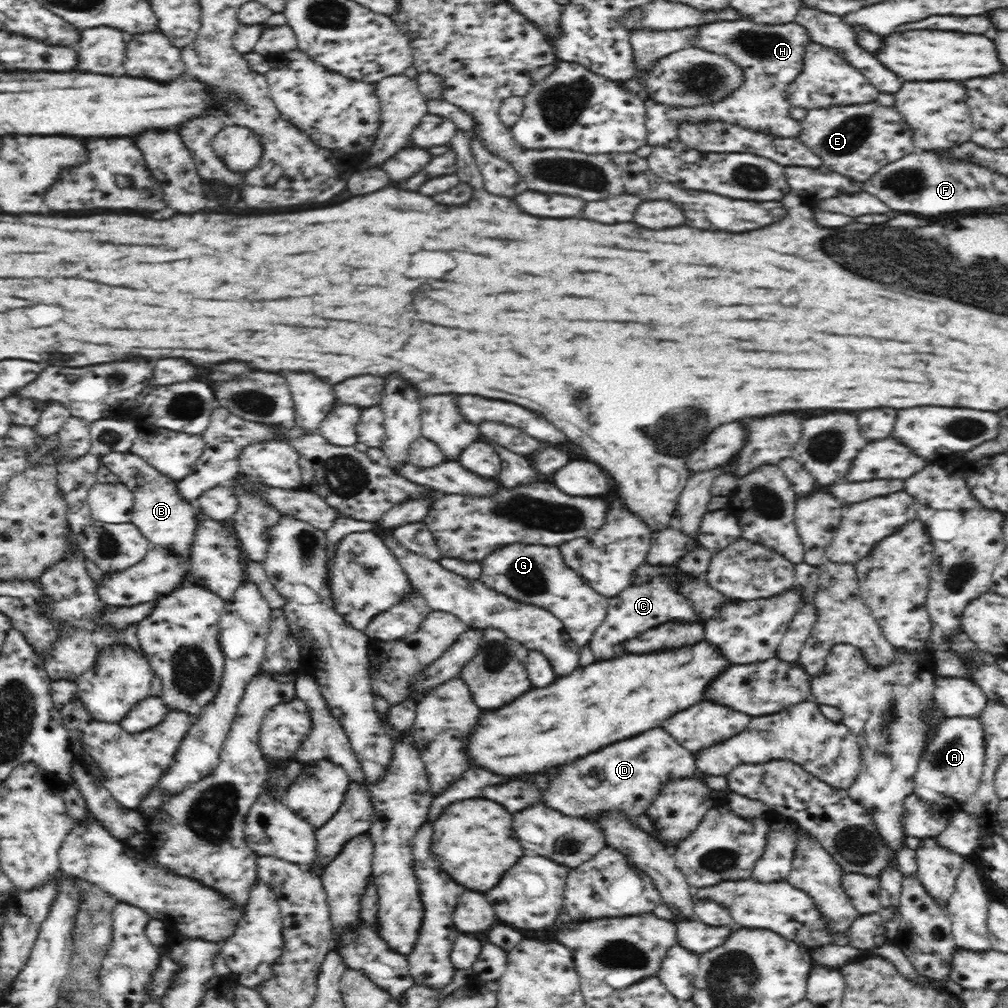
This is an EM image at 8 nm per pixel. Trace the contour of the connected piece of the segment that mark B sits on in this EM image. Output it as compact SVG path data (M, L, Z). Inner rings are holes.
M109 452L100 456L99 461L110 469L133 495L133 515L130 520L137 525L139 531L152 546L169 547L182 558L188 558L192 548L192 540L196 534L196 504L182 499L178 493L176 481L158 472L141 456L132 452Z

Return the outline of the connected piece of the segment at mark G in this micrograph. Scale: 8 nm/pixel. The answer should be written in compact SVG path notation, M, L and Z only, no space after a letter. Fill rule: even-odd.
M507 544L498 547L480 564L482 574L479 579L487 587L524 604L545 608L557 616L565 628L570 628L572 632L582 632L582 640L576 640L580 648L589 644L592 635L606 618L609 598L597 593L575 570L564 563L559 547L544 544ZM578 610L586 610L588 614L576 614Z

